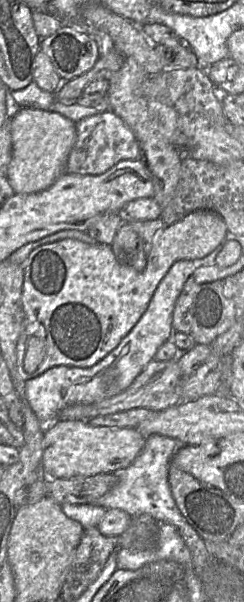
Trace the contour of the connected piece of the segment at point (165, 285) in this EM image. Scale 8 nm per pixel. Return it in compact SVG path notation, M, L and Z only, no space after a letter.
M225 241L220 243L206 257L181 259L174 262L159 283L140 320L121 340L119 345L95 365L86 368L57 365L25 382L22 389L22 398L31 407L41 423L47 425L60 420L58 414L67 406L101 401L128 388L147 364L155 359L159 347L171 339L174 332L172 326L173 311L185 282L196 269L216 265L216 257L222 250L224 243Z

